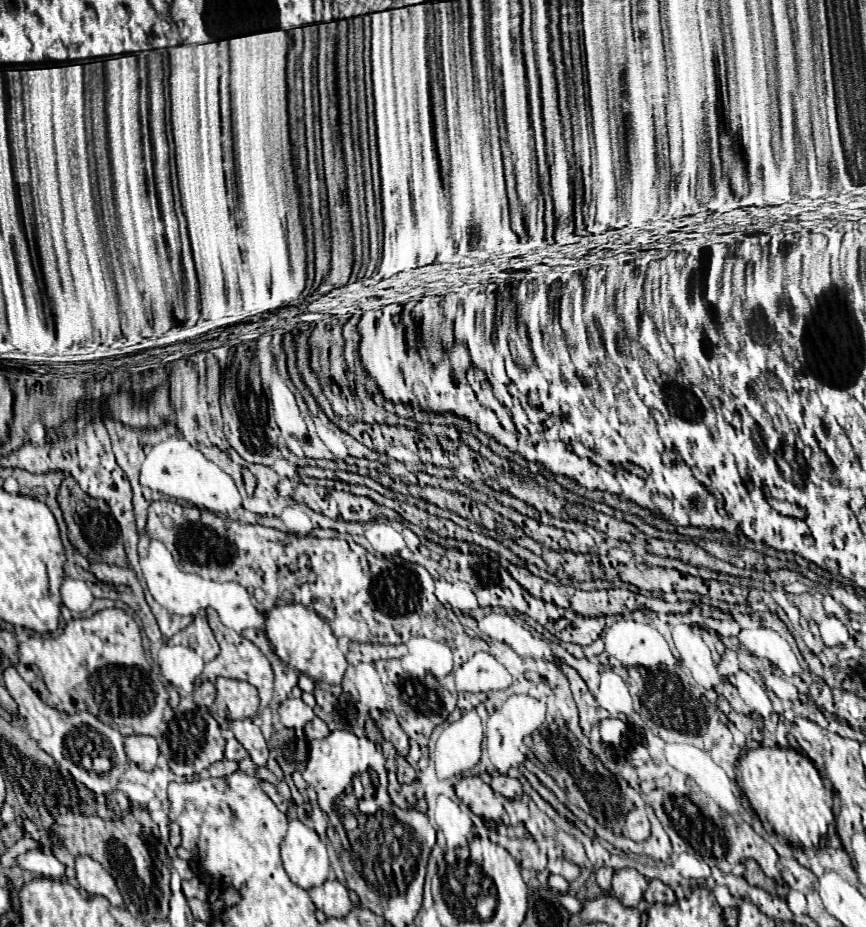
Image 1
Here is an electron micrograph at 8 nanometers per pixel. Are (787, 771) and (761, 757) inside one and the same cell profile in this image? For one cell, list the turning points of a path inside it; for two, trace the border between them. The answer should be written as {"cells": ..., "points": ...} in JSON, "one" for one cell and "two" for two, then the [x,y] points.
{"cells":"one","points":[[773,766]]}

